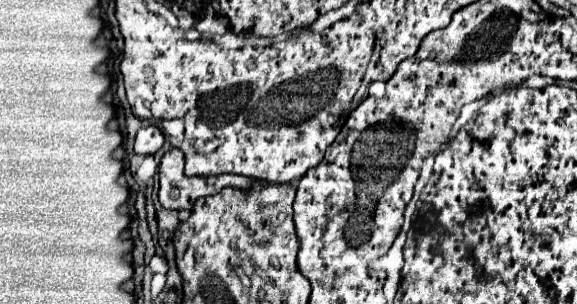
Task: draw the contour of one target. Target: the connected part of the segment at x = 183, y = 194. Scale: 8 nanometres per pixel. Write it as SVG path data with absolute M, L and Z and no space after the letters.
M170 148L160 162L160 204L164 208L172 208L172 210L192 210L194 202L198 198L204 196L214 196L220 190L224 190L226 186L242 190L242 192L250 192L252 190L252 178L246 176L238 176L238 174L218 174L218 176L196 176L196 178L188 178L184 176L184 154L180 148Z

